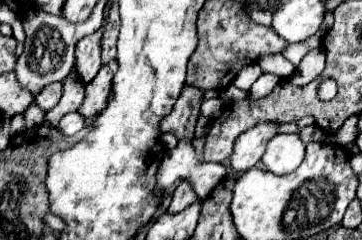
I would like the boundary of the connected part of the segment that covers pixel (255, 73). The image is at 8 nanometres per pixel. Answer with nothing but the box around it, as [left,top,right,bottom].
[233,63,263,91]

